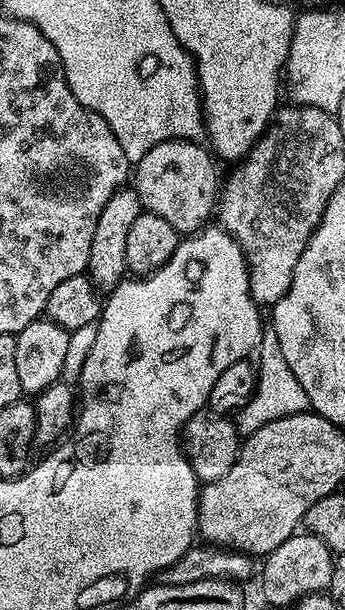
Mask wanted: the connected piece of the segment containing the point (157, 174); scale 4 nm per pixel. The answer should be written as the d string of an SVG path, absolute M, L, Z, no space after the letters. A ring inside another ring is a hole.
M194 140L156 144L136 163L132 174L132 188L143 207L149 213L168 220L168 224L172 224L172 228L176 228L182 236L196 234L207 225L211 221L210 213L213 210L215 213L220 198L220 178L218 182L215 159L205 145L198 145L202 144Z

